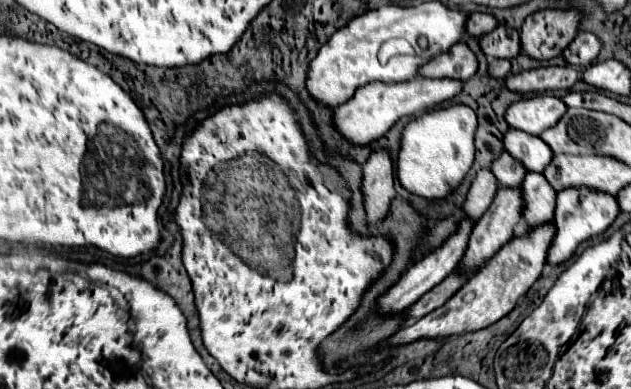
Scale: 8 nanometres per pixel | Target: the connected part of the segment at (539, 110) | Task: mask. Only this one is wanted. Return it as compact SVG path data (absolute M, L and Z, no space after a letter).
M541 94L513 102L505 112L505 122L509 128L539 136L543 130L551 128L565 114L565 110L567 106L561 102L561 98Z

